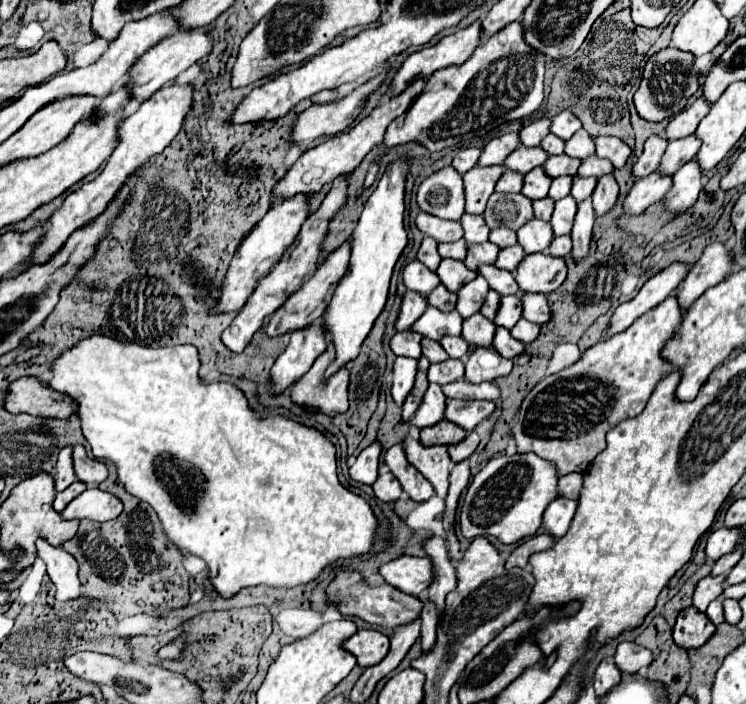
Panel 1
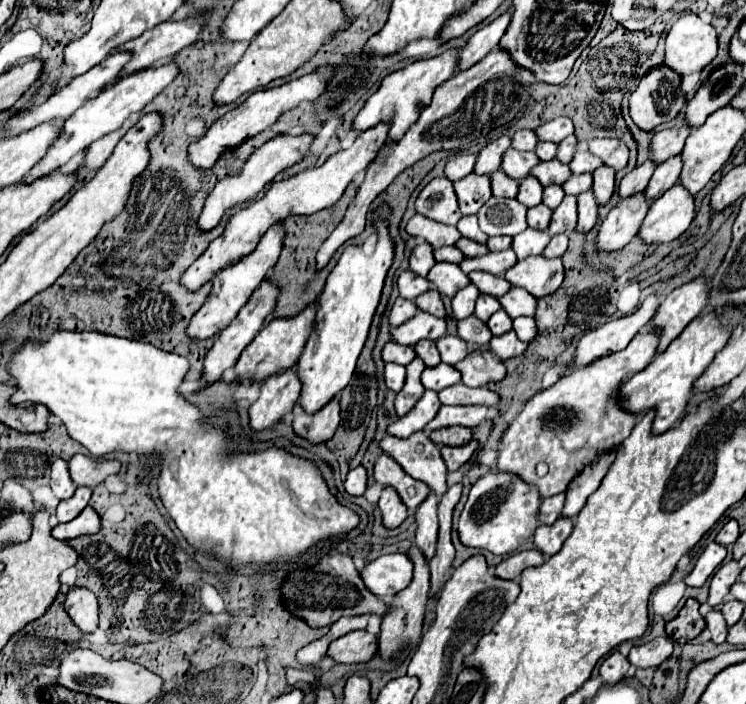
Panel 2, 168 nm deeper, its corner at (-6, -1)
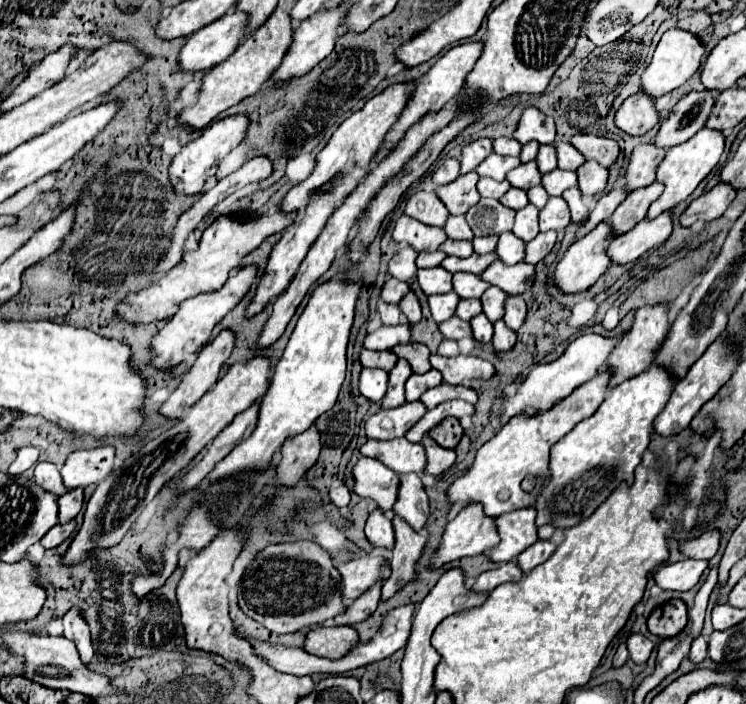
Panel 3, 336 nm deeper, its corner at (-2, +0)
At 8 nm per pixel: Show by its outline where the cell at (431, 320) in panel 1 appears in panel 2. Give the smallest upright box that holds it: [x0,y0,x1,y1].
[390,313,446,345]

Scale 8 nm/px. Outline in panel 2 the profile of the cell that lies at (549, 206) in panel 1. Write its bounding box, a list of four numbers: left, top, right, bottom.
[526,205,552,229]

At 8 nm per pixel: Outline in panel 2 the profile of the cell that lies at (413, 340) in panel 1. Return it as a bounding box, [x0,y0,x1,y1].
[382,343,416,365]

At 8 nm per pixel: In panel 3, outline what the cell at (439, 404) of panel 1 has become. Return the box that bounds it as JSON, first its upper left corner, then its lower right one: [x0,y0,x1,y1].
[366,400,428,440]

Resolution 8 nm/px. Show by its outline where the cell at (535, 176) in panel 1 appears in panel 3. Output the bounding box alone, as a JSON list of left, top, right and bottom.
[500,188,528,210]

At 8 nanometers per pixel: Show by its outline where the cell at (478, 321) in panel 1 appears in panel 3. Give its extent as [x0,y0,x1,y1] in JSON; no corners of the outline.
[440,316,472,340]

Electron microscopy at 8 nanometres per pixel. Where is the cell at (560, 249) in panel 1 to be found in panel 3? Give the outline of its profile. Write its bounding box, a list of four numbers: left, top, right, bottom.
[524,230,556,264]

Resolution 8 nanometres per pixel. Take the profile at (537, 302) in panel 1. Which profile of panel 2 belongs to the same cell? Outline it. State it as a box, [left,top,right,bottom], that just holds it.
[498,287,536,319]

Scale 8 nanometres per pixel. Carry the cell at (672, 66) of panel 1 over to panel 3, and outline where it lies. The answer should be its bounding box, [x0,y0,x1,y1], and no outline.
[616,92,660,136]

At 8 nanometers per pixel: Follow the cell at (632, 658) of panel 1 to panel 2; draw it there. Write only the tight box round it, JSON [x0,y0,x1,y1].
[630,639,672,669]

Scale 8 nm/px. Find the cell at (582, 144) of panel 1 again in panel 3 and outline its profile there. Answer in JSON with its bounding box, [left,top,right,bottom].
[536,144,558,174]

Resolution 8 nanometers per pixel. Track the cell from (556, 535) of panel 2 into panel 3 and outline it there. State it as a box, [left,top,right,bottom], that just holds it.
[518,540,556,572]

